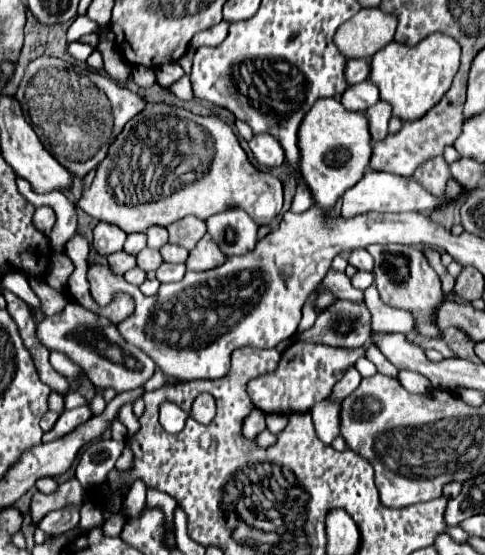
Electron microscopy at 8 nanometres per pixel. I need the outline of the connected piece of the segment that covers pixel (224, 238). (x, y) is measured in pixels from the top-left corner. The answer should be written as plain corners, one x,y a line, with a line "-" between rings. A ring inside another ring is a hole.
227,209
207,219
207,233
227,257
243,255
257,243
257,225
241,209

